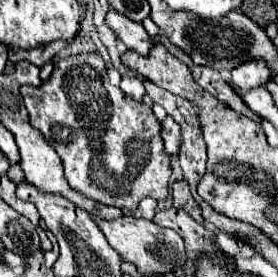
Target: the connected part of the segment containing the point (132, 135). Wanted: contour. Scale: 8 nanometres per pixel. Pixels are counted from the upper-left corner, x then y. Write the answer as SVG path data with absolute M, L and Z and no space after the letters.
M79 53L55 61L51 77L39 87L23 85L21 95L29 111L29 123L39 129L45 141L59 153L65 165L65 177L73 189L93 197L103 205L113 205L129 211L137 209L139 201L145 197L153 197L155 201L167 199L171 161L163 149L161 125L149 105L127 97L119 87L109 83L107 67L99 53Z

